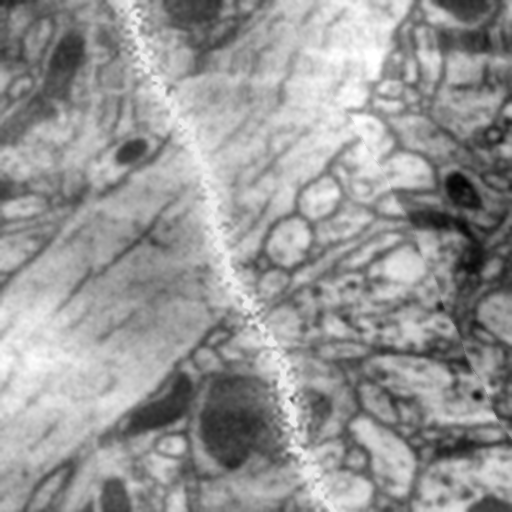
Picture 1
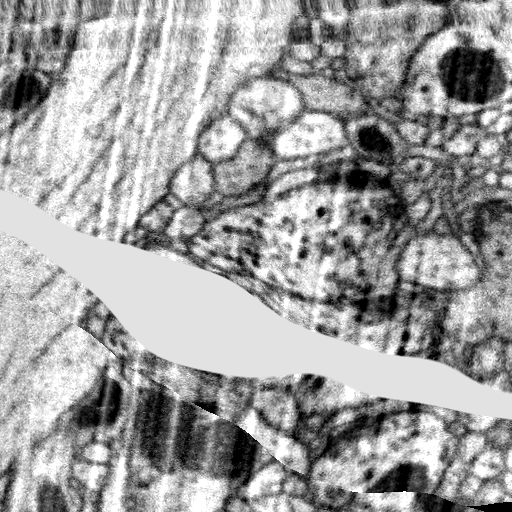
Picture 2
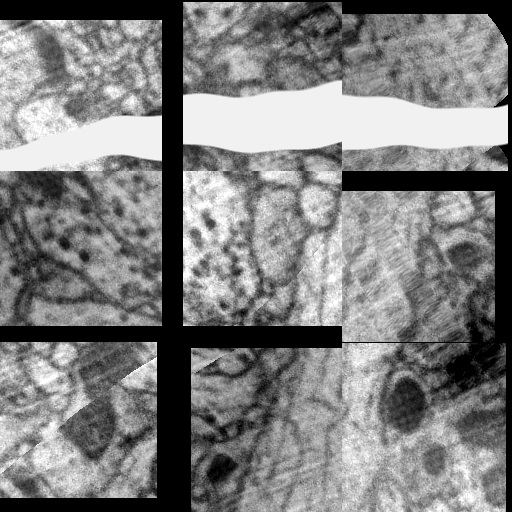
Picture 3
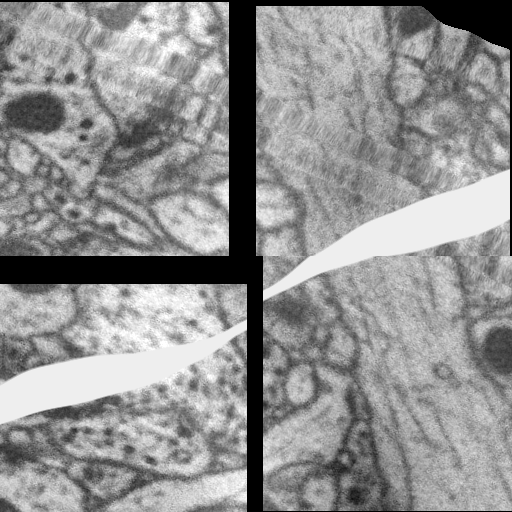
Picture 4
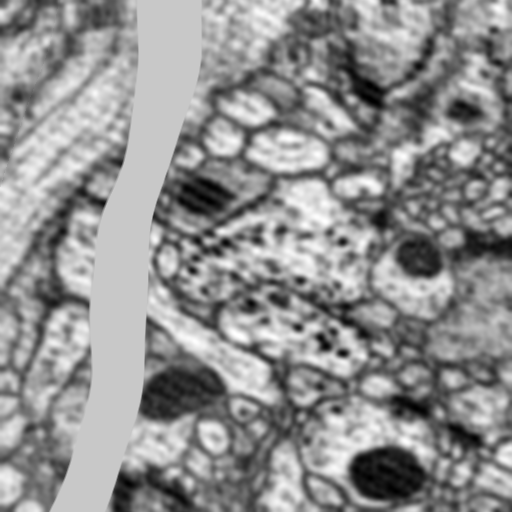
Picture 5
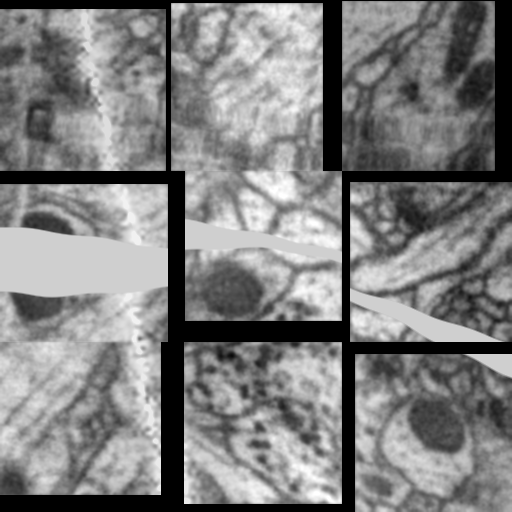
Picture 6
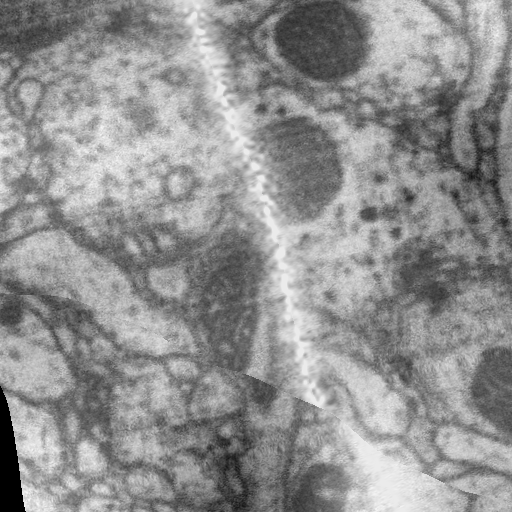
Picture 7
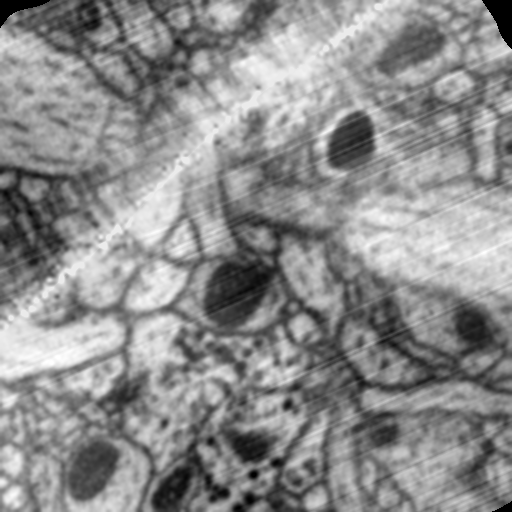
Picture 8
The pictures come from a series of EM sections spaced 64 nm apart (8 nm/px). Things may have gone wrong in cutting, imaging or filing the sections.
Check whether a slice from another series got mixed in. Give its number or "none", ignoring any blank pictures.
7

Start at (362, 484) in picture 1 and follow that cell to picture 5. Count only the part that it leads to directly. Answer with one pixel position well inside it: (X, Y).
(213, 436)

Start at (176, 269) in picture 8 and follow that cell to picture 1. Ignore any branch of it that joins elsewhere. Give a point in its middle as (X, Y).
(404, 172)

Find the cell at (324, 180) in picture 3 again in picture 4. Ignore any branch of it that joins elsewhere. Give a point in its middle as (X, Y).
(269, 204)

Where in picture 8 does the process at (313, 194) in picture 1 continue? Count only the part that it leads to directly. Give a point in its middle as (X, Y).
(180, 247)

